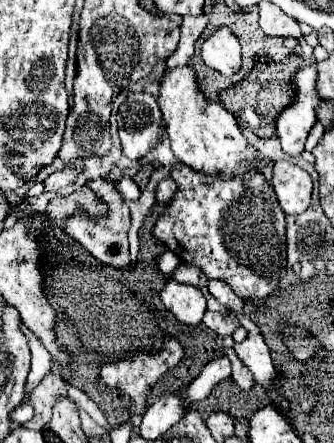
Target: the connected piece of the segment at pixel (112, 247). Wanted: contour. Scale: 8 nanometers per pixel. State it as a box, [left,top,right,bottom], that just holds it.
[65,179,131,267]

